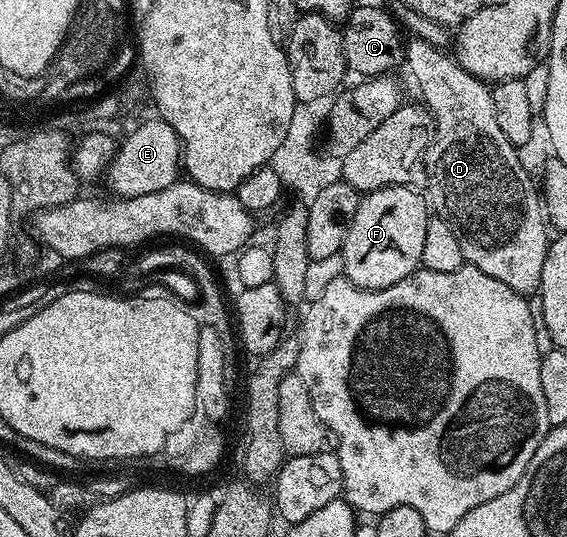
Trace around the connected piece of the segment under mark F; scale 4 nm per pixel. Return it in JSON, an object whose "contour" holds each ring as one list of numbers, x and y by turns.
{"contour":[[385,186,369,191,359,201,340,255,341,273,352,285,361,290,383,290,421,267,424,228,432,214,427,199,418,193,413,186]]}

